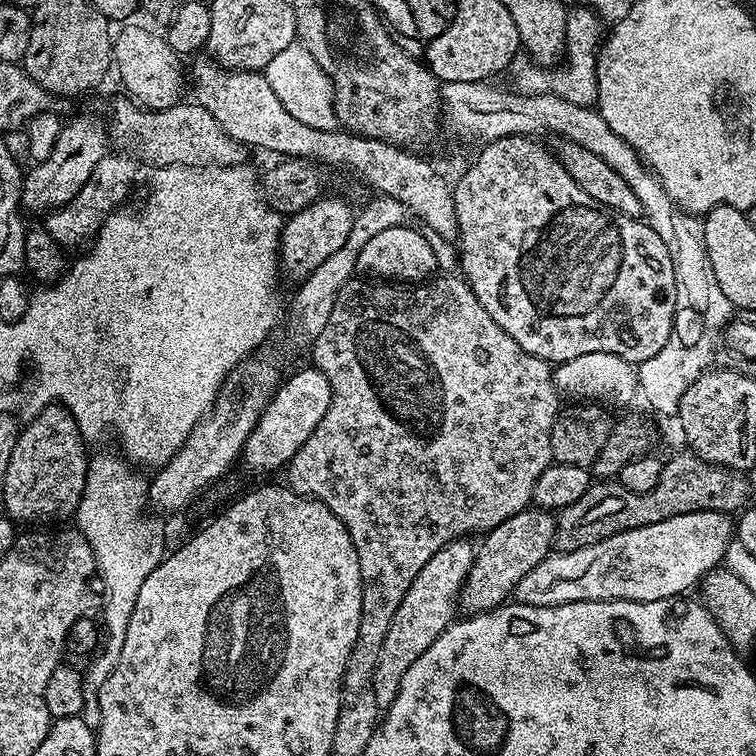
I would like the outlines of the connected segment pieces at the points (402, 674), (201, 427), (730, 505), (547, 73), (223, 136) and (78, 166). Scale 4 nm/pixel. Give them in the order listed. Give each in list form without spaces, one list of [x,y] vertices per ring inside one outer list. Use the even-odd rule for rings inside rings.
[[[461,538],[442,546],[422,570],[418,570],[418,578],[406,590],[406,598],[402,598],[402,606],[394,610],[394,618],[390,618],[390,630],[386,630],[386,638],[382,641],[382,650],[378,654],[378,666],[374,666],[374,699],[378,706],[386,710],[398,698],[398,690],[402,686],[402,678],[406,678],[406,670],[426,654],[426,650],[453,623],[458,612],[460,591],[470,574],[470,566],[476,557],[476,548],[471,539]]]
[[[253,354],[229,370],[212,401],[212,409],[194,426],[184,445],[157,471],[160,473],[151,477],[148,491],[151,507],[161,508],[164,512],[176,512],[186,507],[203,488],[226,475],[235,460],[237,463],[246,438],[256,428],[264,407],[282,383],[279,366],[270,357],[260,355]]]
[[[691,450],[683,451],[664,460],[658,486],[654,486],[654,490],[646,490],[646,494],[626,490],[626,486],[619,482],[592,482],[582,498],[558,512],[555,551],[582,550],[582,546],[594,546],[594,542],[602,542],[614,534],[638,530],[638,526],[654,526],[654,522],[666,522],[666,518],[690,514],[694,510],[732,514],[749,503],[749,477],[745,473],[720,468],[717,464],[706,462]]]
[[[577,6],[575,9],[573,7],[568,14],[566,38],[564,39],[566,51],[562,63],[551,68],[541,68],[538,64],[524,62],[524,65],[513,74],[511,87],[527,96],[550,94],[566,102],[574,102],[578,106],[595,105],[598,98],[596,57],[602,43],[600,27],[602,27],[602,21],[591,8]]]
[[[125,99],[118,101],[112,108],[111,135],[115,139],[117,136],[129,153],[135,154],[141,161],[144,159],[148,164],[156,164],[152,166],[157,169],[183,170],[210,167],[235,169],[236,163],[246,153],[242,145],[198,103],[179,102],[172,108],[149,111],[131,99]]]
[[[78,116],[61,127],[58,140],[54,144],[48,158],[37,161],[29,173],[21,179],[21,207],[27,212],[44,214],[53,208],[60,208],[74,198],[75,194],[85,185],[86,178],[94,174],[94,166],[109,151],[109,133],[100,121],[90,116]],[[105,132],[105,133],[104,133]]]

